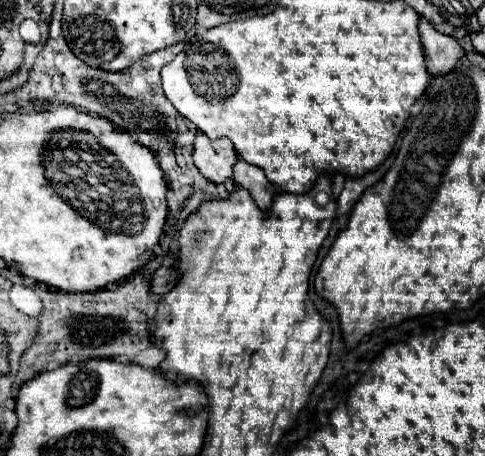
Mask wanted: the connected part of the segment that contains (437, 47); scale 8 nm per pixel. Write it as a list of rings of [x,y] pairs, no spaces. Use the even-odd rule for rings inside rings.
[[[421,18],[419,32],[421,32],[427,70],[433,76],[437,72],[451,72],[455,68],[455,62],[465,54],[465,50],[459,46],[459,42],[453,36],[437,32],[427,22],[427,18]]]

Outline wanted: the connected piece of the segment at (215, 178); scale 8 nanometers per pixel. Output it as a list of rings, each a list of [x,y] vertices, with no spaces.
[[[203,132],[195,134],[193,162],[199,172],[211,182],[225,182],[231,178],[231,168],[237,160],[237,152],[229,138],[211,140]]]

